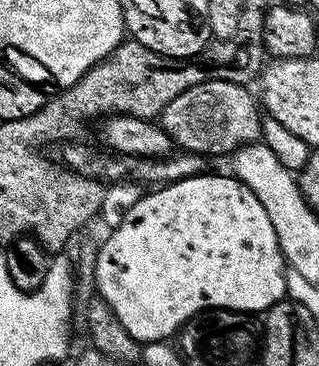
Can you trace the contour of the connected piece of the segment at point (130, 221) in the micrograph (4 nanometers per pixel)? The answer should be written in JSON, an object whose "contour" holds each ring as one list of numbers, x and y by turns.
{"contour":[[205,173,177,183,167,183,165,187,149,190,147,193,141,194,139,201,124,214,119,225,111,228,107,234,108,240,102,245,99,244,96,252,95,290,98,292,99,298,104,299,106,305,110,305,110,309,114,309,114,317,118,317,118,321,122,321,122,325,126,325,126,333,130,333,130,337,141,344,158,343,175,336,188,320,196,318,201,311,223,309,264,313,285,298,286,262,280,251,274,227,254,193,231,174,211,175,211,173]]}

